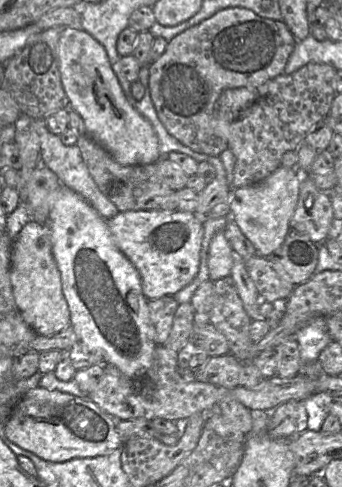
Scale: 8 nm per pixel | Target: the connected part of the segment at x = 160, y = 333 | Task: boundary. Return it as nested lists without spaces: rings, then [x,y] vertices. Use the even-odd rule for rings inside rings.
[[[163,296],[148,301],[156,345],[163,345],[168,339],[178,305],[173,296]]]

